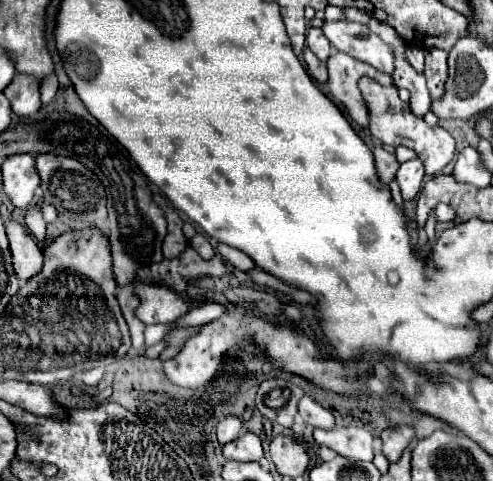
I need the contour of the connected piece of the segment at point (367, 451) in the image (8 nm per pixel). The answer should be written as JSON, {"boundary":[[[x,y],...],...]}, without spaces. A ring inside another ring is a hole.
{"boundary":[[[332,428],[314,430],[314,440],[320,446],[332,448],[336,454],[352,460],[372,460],[372,436],[364,428]]]}

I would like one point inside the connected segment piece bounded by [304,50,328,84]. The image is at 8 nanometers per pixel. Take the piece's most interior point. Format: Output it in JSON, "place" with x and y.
{"place":[316,69]}

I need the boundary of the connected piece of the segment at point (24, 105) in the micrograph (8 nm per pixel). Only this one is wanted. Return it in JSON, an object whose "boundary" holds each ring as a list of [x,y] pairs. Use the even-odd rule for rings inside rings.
{"boundary":[[[16,74],[14,80],[4,90],[4,96],[12,104],[12,112],[16,116],[32,116],[40,108],[40,92],[36,78],[28,78],[24,74]]]}

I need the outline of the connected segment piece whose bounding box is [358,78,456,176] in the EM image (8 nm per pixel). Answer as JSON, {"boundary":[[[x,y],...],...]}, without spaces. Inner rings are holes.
{"boundary":[[[362,78],[358,82],[358,86],[360,86],[360,92],[362,92],[362,96],[366,100],[366,106],[368,106],[368,116],[370,116],[370,126],[368,128],[370,128],[370,134],[374,138],[378,138],[380,142],[390,144],[394,148],[406,146],[406,148],[414,150],[418,154],[418,158],[422,160],[424,170],[426,170],[428,176],[438,174],[446,168],[446,164],[454,156],[454,146],[456,144],[454,144],[454,138],[444,128],[440,128],[440,126],[430,128],[422,118],[416,118],[410,112],[408,104],[398,98],[398,88],[396,86],[384,88],[370,78]]]}

